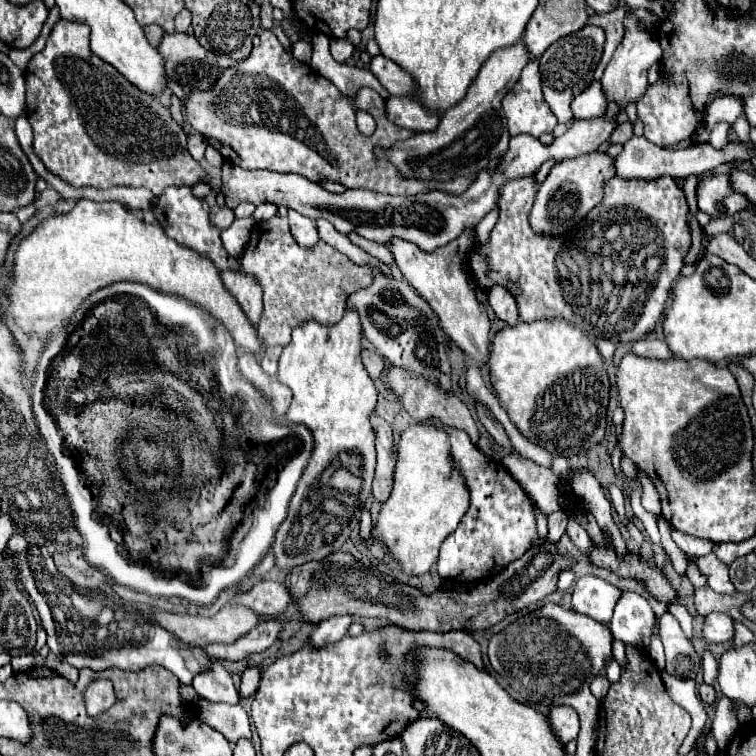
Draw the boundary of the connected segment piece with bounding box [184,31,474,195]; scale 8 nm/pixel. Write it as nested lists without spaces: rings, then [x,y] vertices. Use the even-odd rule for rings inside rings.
[[[264,31],[262,43],[252,49],[252,53],[244,59],[234,63],[228,69],[222,69],[218,81],[210,91],[190,91],[184,99],[184,113],[188,123],[212,145],[224,161],[238,165],[248,171],[256,169],[270,169],[278,173],[296,173],[304,175],[306,179],[318,183],[322,179],[342,183],[346,189],[370,189],[378,193],[390,193],[390,195],[414,195],[422,191],[440,189],[446,193],[462,193],[474,177],[460,177],[446,183],[424,183],[420,179],[402,179],[402,175],[388,163],[374,159],[374,147],[390,147],[398,139],[408,139],[412,131],[406,131],[394,123],[390,123],[384,111],[384,99],[372,91],[372,89],[360,89],[356,95],[356,101],[350,101],[344,97],[328,79],[316,75],[310,65],[294,59],[292,51],[284,49],[280,41],[274,37],[274,33]],[[364,109],[368,111],[376,121],[376,131],[370,137],[364,137],[356,129],[356,117],[354,111]]]

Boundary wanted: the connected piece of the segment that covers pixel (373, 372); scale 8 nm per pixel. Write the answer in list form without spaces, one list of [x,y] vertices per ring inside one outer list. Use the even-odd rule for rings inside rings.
[[[362,349],[362,363],[364,363],[364,367],[366,367],[366,371],[370,373],[372,379],[384,375],[386,365],[384,365],[384,359],[380,355],[372,355],[372,351]]]

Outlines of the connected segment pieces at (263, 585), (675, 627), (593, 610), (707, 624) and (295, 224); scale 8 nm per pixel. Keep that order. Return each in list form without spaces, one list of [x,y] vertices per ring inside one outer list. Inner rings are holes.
[[[260,581],[250,591],[242,593],[236,599],[236,603],[250,607],[258,615],[270,617],[270,615],[286,611],[288,605],[292,603],[292,599],[290,599],[290,593],[288,593],[288,589],[286,589],[284,583]]]
[[[670,613],[660,617],[660,637],[666,651],[666,671],[680,679],[696,679],[700,669],[700,657],[692,643],[686,641],[680,623]]]
[[[582,577],[576,581],[572,591],[572,609],[588,615],[600,623],[612,619],[614,605],[620,597],[620,589],[598,577]]]
[[[710,613],[704,619],[704,627],[702,627],[702,639],[706,645],[714,645],[714,643],[724,643],[728,639],[734,637],[734,629],[732,629],[732,619],[724,613]]]
[[[288,209],[288,219],[290,219],[290,233],[292,237],[296,237],[296,243],[300,243],[300,247],[304,249],[312,249],[320,237],[316,231],[316,223],[292,209]]]

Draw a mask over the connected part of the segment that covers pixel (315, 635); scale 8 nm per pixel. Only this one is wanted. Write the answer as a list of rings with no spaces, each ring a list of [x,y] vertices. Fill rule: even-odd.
[[[342,615],[342,617],[330,617],[322,623],[318,623],[312,631],[312,637],[308,639],[308,643],[312,647],[322,647],[326,643],[336,643],[338,639],[342,639],[346,635],[346,629],[350,627],[352,617]]]

